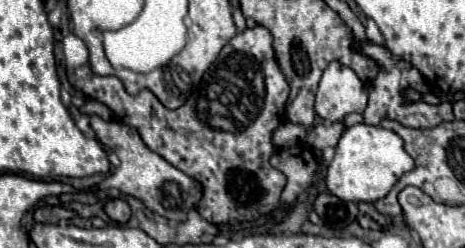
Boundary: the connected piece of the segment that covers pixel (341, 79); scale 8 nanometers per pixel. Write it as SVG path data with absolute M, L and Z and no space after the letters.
M332 61L316 91L316 113L326 121L340 121L350 113L362 113L368 103L368 93L358 75L338 63Z

